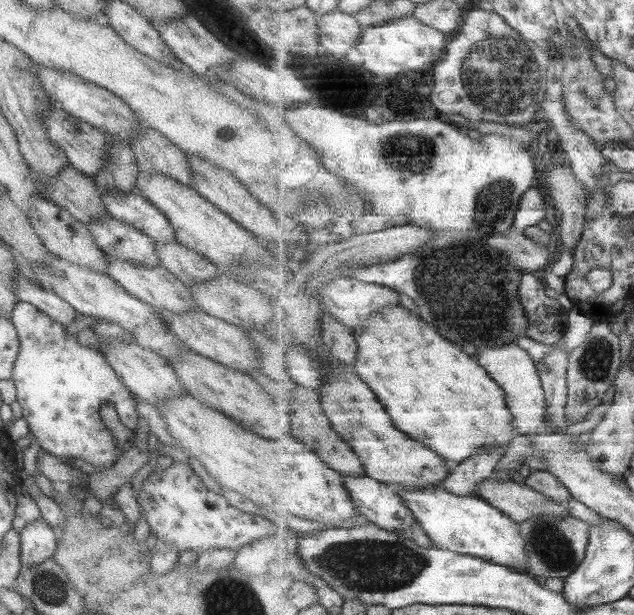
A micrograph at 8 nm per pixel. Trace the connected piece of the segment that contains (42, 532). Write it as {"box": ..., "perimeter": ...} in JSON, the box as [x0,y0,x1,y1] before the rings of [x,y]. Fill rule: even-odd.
{"box":[20,519,60,565],"perimeter":[[[43,519],[29,523],[29,525],[20,532],[20,558],[22,565],[39,565],[47,558],[53,558],[54,553],[57,551],[59,536],[60,534],[54,531]]]}

